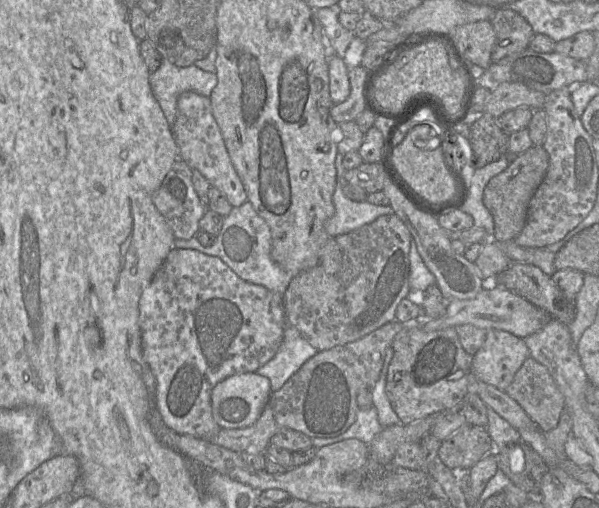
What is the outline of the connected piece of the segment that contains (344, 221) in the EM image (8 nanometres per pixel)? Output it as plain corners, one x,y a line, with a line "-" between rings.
337,173
337,185
332,196
335,213
324,224
324,229
331,238
354,231
382,215
394,213
390,205
379,206
349,199
343,193
346,184
348,182
344,173

